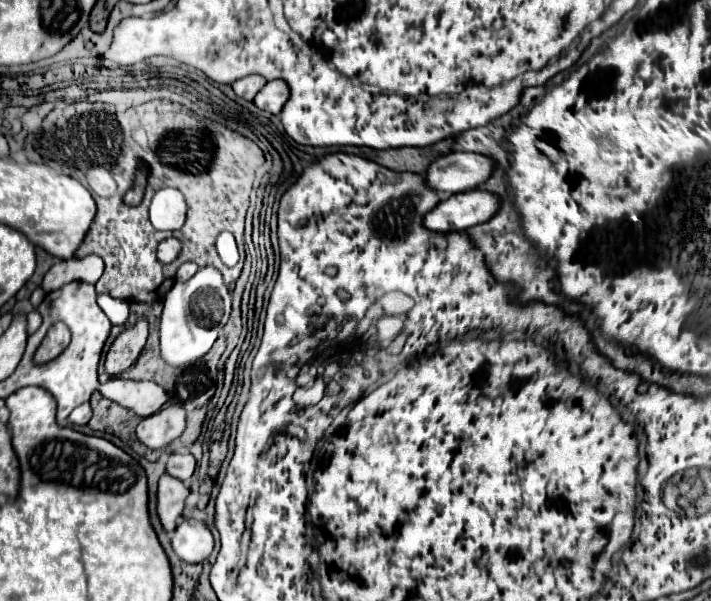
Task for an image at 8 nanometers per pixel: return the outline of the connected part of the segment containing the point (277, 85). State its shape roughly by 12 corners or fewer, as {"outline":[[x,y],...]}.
{"outline":[[272,79],[254,97],[256,107],[278,115],[290,97],[282,79]]}

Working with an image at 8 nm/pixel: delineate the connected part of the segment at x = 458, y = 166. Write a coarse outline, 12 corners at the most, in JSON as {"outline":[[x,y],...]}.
{"outline":[[448,153],[426,171],[440,195],[476,189],[494,161],[480,153]]}

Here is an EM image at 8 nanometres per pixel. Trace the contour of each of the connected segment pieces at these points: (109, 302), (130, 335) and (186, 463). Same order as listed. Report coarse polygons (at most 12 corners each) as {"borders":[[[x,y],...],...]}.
{"borders":[[[98,295],[100,309],[112,325],[124,325],[130,303],[110,295]],[[148,323],[122,331],[106,355],[106,371],[118,375],[138,359]],[[186,453],[168,457],[166,473],[188,481],[196,469],[196,459]]]}

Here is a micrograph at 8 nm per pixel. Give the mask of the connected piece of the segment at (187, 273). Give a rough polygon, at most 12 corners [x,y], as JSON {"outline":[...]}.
{"outline":[[182,263],[176,281],[188,281],[198,271],[196,263]]}

